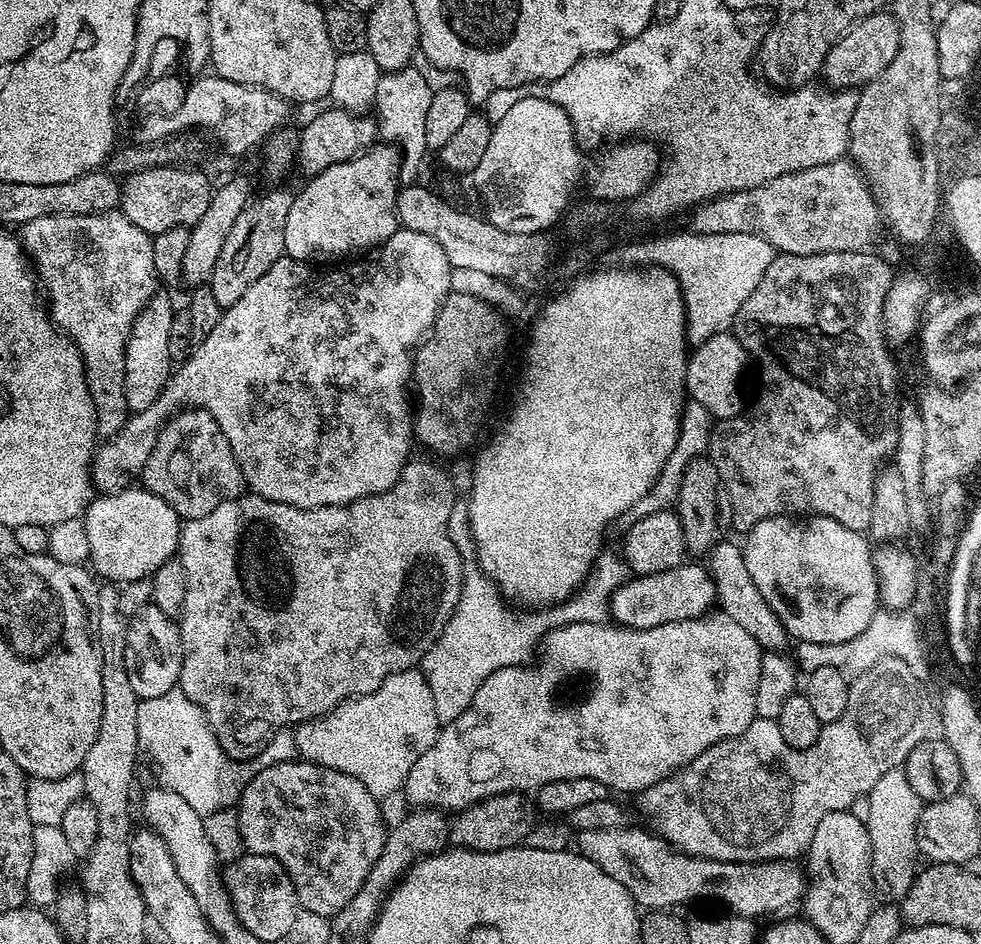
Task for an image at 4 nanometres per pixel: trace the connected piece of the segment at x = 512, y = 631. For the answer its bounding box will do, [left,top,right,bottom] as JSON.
[422,559,630,725]

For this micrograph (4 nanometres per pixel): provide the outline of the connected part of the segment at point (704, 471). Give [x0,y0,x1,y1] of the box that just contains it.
[674,458,732,558]

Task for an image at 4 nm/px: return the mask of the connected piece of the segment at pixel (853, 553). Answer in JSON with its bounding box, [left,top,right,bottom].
[743,516,878,644]

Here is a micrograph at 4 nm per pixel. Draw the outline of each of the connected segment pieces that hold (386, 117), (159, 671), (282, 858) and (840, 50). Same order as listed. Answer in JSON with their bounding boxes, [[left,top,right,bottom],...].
[[374,66,433,185],[123,603,184,700],[235,758,386,918],[822,10,900,89]]

